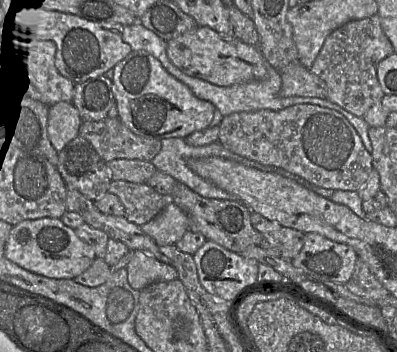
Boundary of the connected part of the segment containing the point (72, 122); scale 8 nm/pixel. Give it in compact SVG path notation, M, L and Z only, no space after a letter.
M59 102L49 107L47 131L57 152L79 136L82 120L71 102Z

